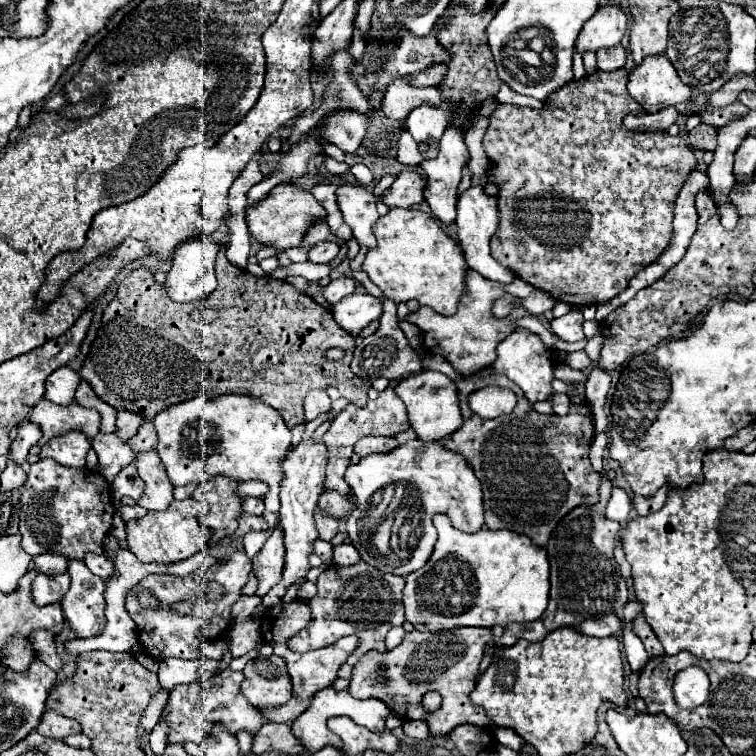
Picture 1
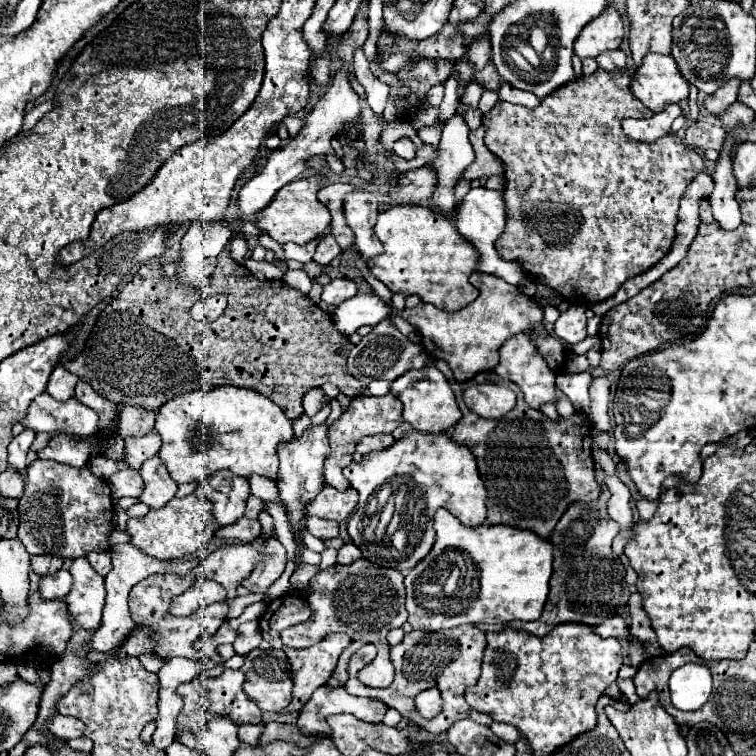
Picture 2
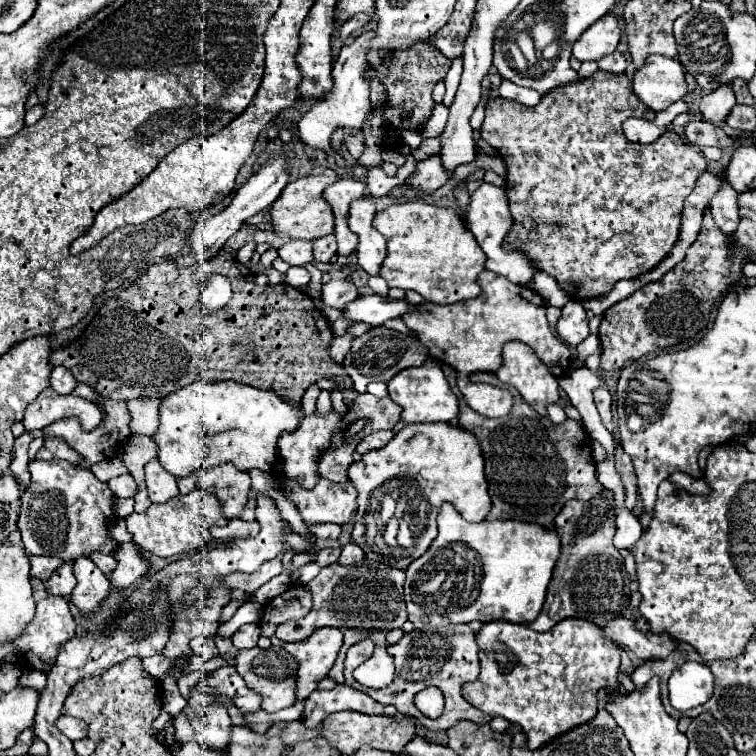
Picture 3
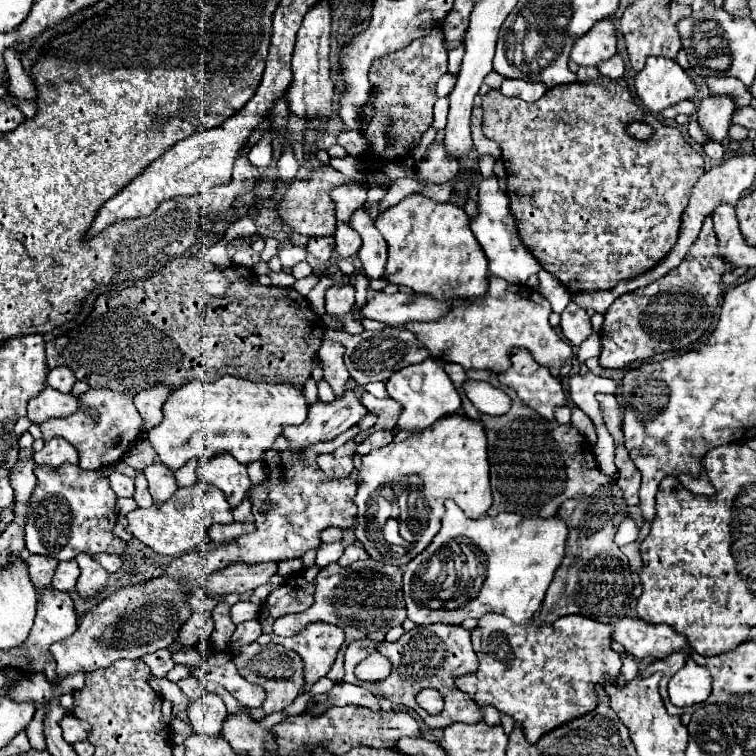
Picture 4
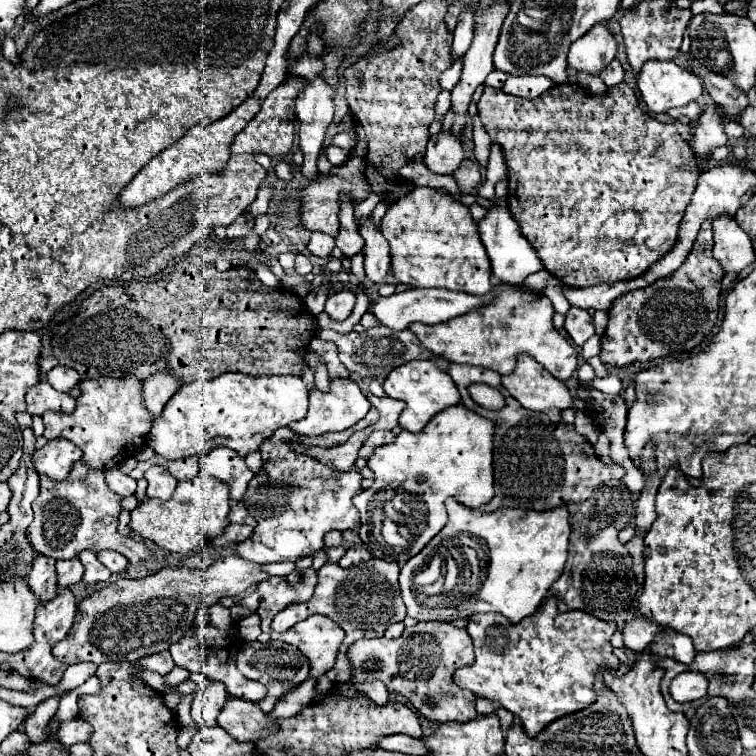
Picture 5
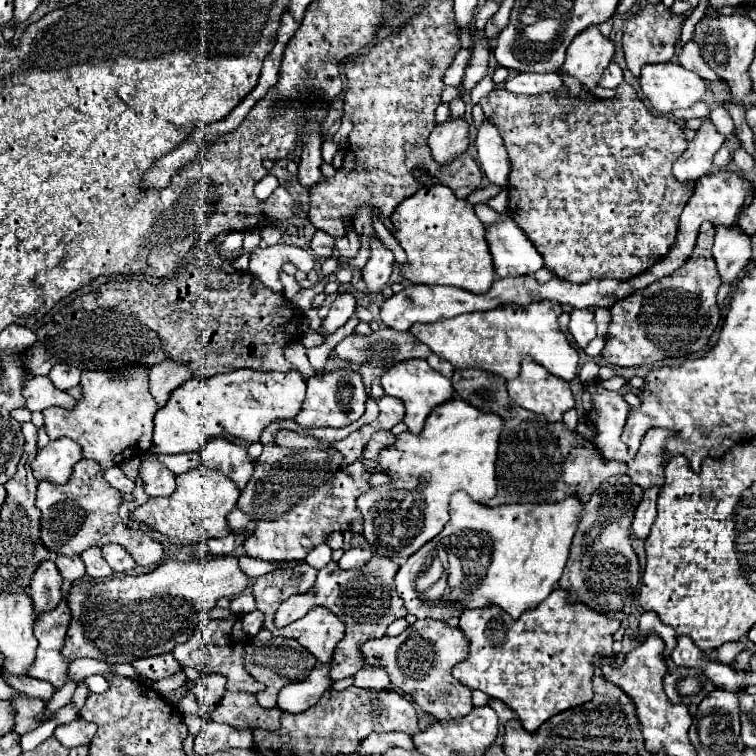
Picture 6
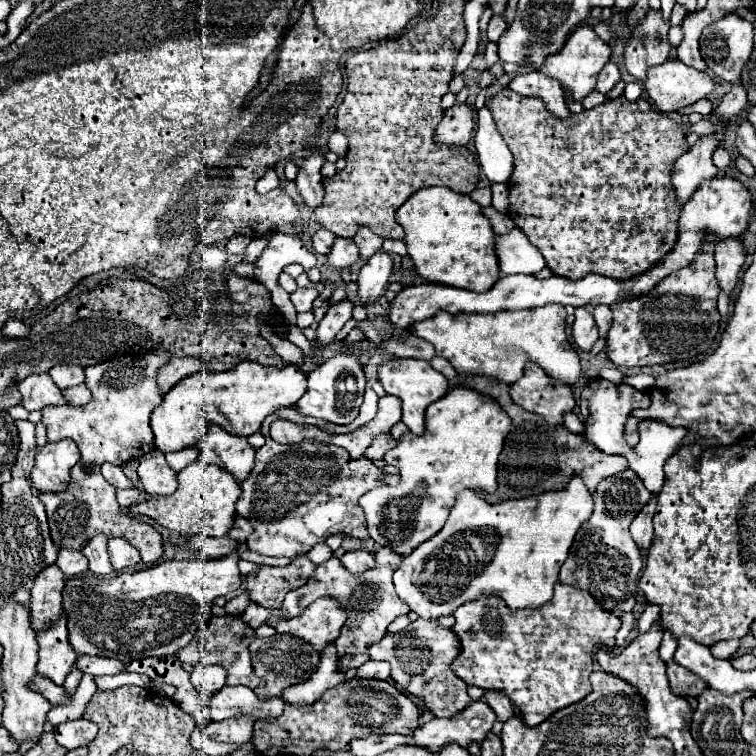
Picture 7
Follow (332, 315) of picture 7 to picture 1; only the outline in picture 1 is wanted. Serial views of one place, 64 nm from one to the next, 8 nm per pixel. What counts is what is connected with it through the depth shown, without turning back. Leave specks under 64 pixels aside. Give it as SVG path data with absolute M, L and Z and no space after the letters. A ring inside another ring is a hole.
M340 276L340 278L334 278L328 286L322 288L322 294L324 298L330 302L330 304L336 304L338 300L342 300L344 296L352 294L354 292L354 280L348 278L348 276Z

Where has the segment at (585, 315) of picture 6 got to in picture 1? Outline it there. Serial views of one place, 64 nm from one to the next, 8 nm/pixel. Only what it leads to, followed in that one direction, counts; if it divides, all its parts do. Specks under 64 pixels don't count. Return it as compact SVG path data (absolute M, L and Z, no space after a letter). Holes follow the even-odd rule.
M572 308L566 316L554 318L554 320L550 322L550 328L552 328L552 332L554 332L560 340L564 340L564 342L578 342L578 340L584 340L582 324L584 324L582 308Z

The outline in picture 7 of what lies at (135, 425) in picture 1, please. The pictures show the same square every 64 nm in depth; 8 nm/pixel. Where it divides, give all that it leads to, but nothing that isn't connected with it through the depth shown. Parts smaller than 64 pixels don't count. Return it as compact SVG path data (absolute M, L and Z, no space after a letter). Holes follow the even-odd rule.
M192 356L174 358L174 360L168 360L168 364L164 364L164 368L156 374L156 382L162 394L166 394L176 382L180 382L190 374L196 374L200 368L202 368L202 362L198 358L192 358Z

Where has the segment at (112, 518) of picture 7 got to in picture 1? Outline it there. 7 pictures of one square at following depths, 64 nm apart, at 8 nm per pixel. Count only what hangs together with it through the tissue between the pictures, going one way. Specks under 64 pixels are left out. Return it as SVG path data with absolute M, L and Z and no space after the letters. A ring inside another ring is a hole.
M40 460L28 466L28 480L20 496L20 534L22 548L30 556L44 552L58 552L70 560L80 560L82 554L104 554L102 542L112 528L114 504L110 484L94 470L68 468L56 460Z

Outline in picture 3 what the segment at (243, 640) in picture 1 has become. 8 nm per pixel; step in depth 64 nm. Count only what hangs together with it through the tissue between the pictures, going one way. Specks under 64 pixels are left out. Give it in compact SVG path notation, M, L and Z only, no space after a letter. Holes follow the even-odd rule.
M244 624L242 628L238 628L238 632L232 636L232 644L238 650L244 648L254 648L256 642L260 638L260 626L258 624Z

